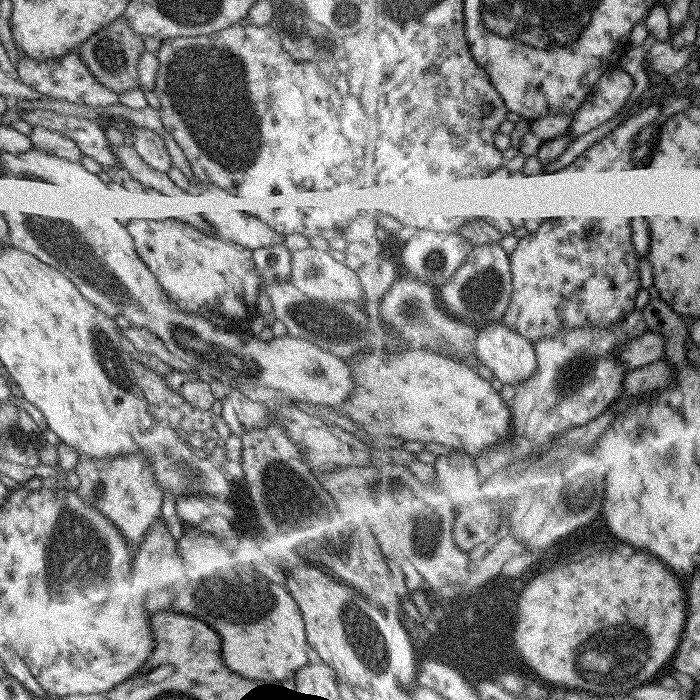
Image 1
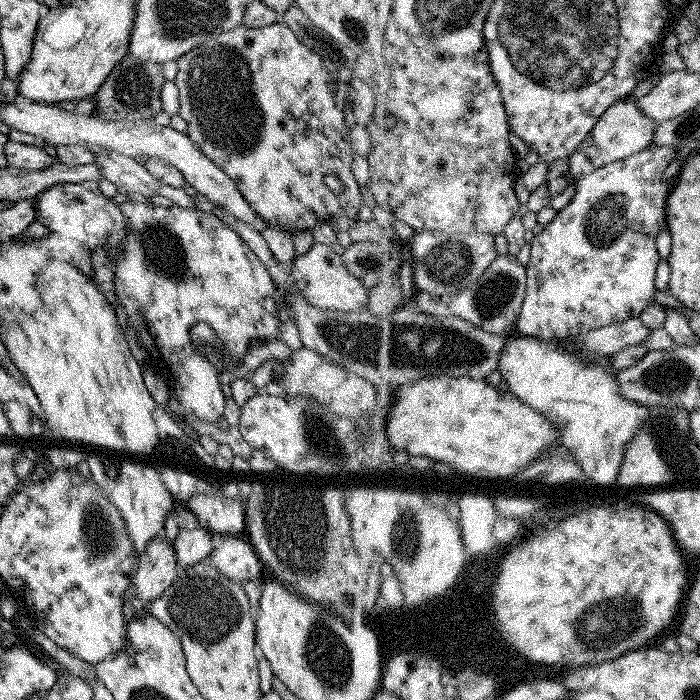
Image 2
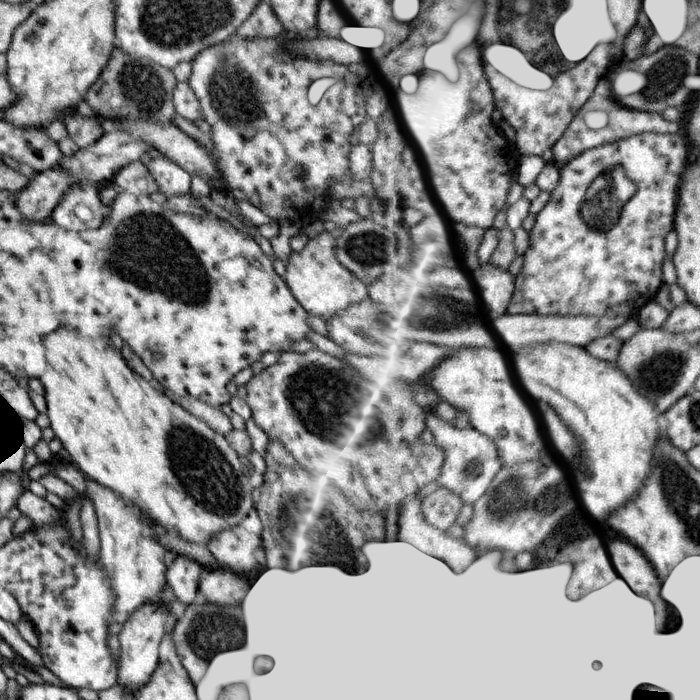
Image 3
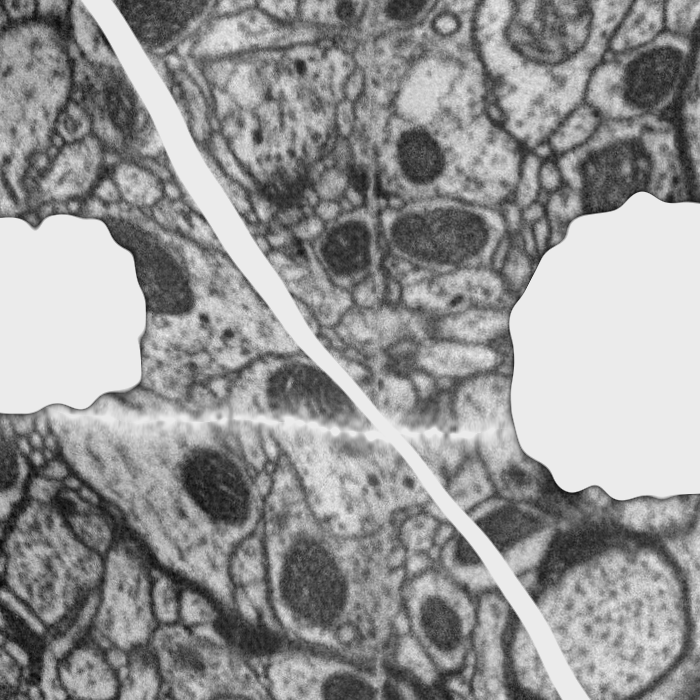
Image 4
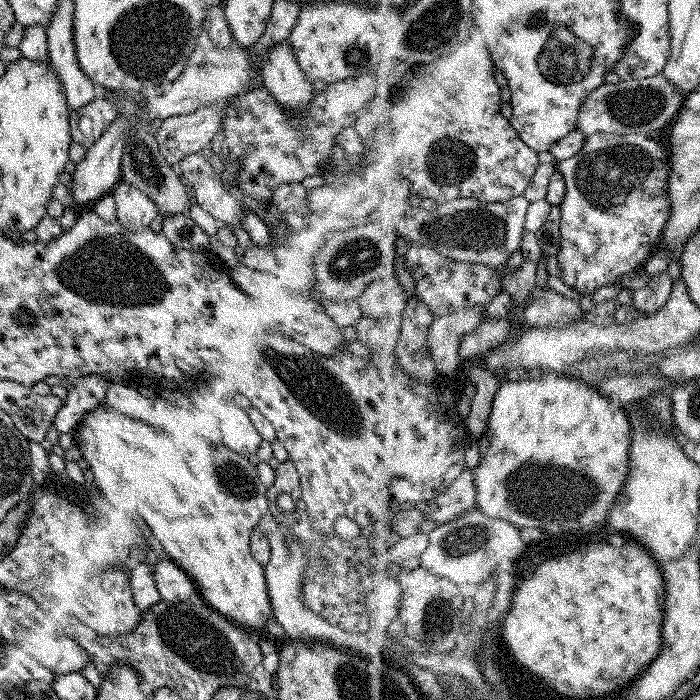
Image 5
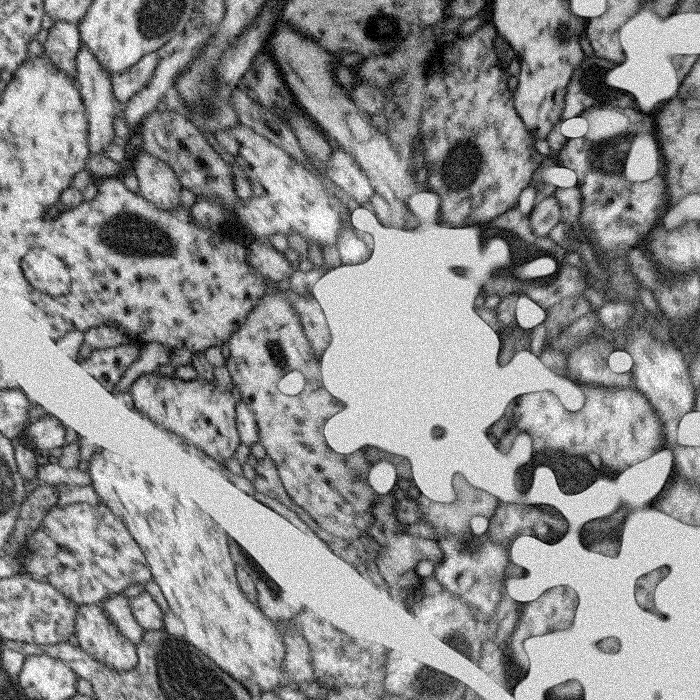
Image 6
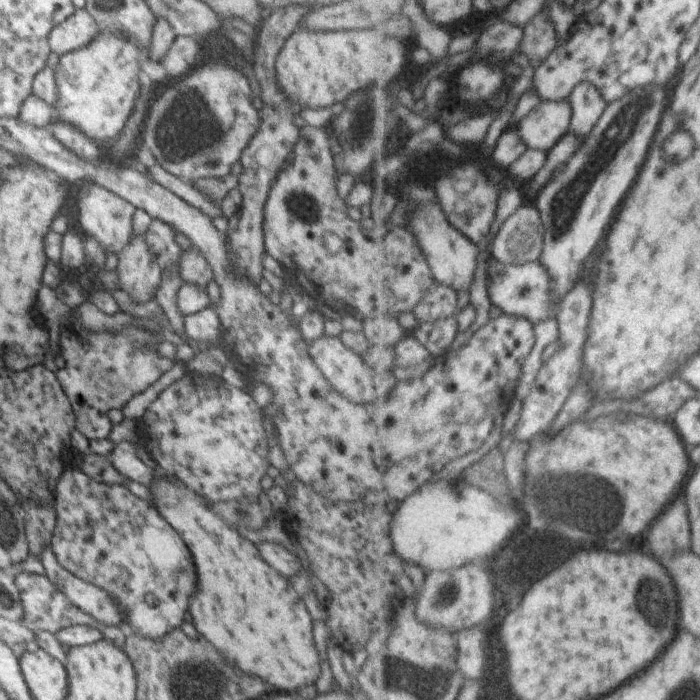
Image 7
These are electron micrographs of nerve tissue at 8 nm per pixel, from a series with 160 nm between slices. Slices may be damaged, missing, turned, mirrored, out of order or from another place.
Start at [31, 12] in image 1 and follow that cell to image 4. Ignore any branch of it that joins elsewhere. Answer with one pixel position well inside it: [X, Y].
[14, 107]

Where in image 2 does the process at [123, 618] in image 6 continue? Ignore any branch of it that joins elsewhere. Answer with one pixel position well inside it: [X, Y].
[190, 546]

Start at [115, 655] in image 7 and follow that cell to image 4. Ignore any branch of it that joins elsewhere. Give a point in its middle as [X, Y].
[125, 616]

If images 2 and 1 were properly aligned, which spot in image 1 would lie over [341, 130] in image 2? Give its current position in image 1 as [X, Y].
[332, 118]

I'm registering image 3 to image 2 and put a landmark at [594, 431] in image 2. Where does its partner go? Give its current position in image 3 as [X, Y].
[577, 427]

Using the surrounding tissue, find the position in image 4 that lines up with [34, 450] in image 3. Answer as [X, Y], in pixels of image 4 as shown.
[25, 455]

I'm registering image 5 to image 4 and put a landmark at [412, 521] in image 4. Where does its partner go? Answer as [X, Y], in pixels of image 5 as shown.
[407, 513]

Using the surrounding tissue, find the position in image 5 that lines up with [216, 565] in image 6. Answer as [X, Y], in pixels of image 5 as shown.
[241, 536]

